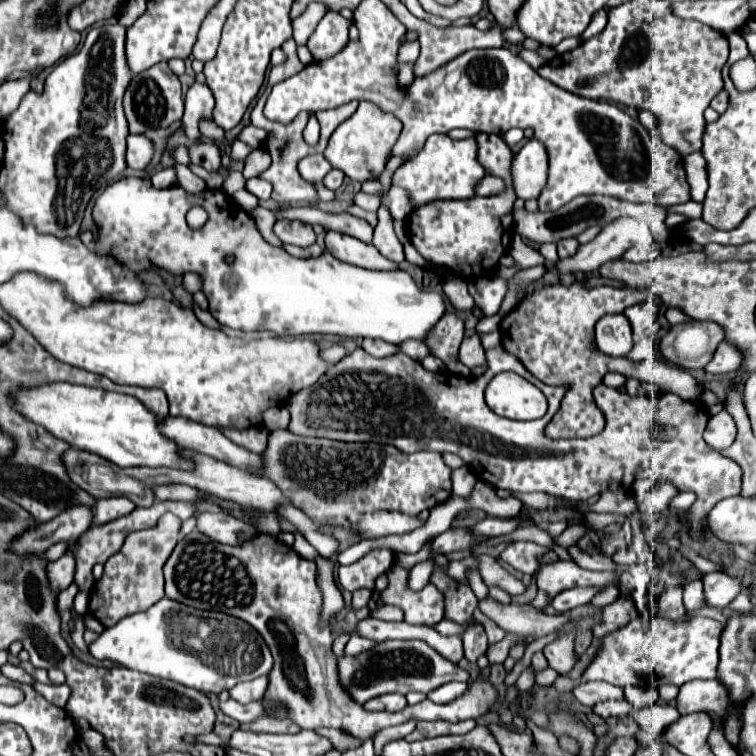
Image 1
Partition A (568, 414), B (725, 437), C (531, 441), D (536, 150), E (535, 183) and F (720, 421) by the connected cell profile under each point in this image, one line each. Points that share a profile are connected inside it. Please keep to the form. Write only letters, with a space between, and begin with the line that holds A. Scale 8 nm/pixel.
A
B F
C
D E

